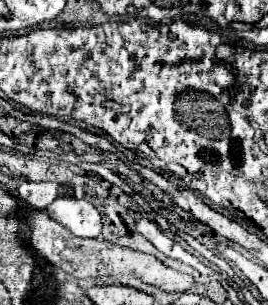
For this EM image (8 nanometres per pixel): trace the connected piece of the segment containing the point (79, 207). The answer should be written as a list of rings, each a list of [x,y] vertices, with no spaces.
[[[58,197],[46,211],[54,221],[62,223],[62,227],[70,229],[70,233],[76,233],[78,237],[98,239],[102,233],[102,217],[88,201]]]

